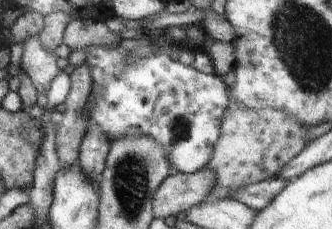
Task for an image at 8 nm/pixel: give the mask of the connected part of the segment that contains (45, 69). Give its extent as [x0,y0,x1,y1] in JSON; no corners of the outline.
[21,37,61,94]

